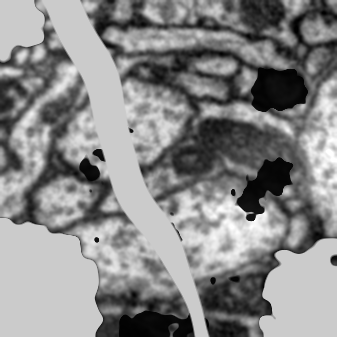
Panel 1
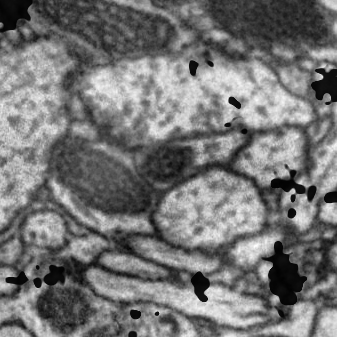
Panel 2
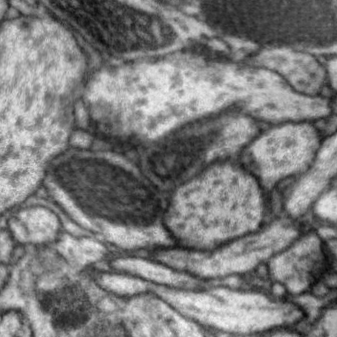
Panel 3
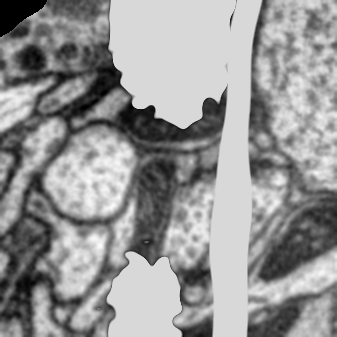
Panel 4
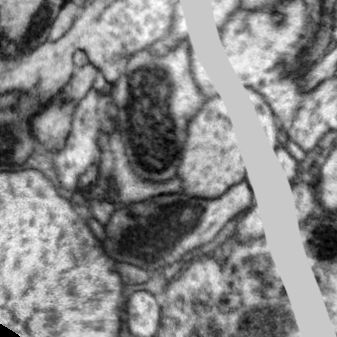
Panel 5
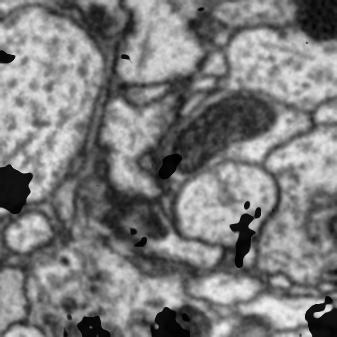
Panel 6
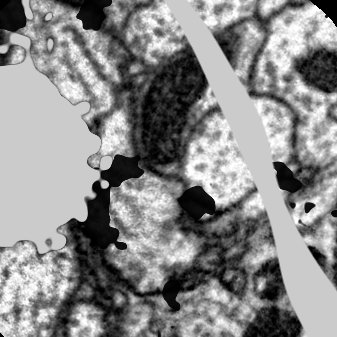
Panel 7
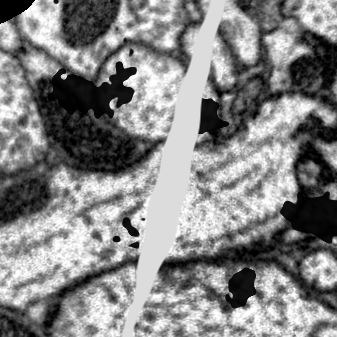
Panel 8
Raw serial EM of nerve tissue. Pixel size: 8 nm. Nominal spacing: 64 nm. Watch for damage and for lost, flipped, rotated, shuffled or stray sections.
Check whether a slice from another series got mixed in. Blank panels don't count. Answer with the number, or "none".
none

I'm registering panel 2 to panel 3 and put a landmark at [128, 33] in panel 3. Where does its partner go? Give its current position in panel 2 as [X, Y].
[132, 34]

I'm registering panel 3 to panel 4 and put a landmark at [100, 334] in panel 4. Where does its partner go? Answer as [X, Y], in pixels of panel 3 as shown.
[327, 84]

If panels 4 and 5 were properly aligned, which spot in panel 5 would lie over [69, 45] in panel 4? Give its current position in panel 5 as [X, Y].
[262, 275]

